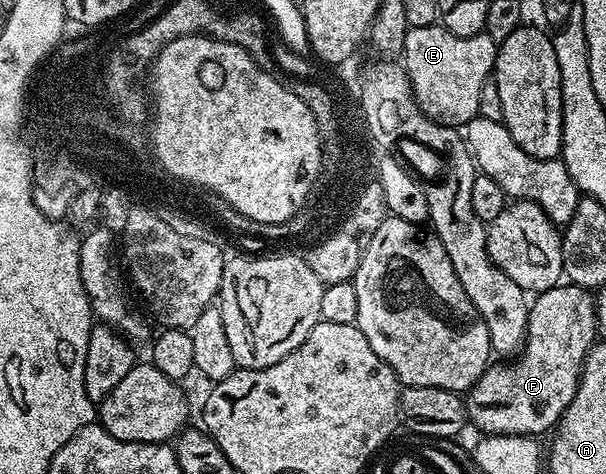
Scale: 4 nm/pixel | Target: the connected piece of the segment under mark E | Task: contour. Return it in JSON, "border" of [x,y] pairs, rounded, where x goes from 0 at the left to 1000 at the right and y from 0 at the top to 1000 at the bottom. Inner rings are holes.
{"border":[[[728,53],[675,57],[668,78],[663,139],[673,158],[688,226],[706,249],[718,251],[723,259],[736,259],[741,268],[757,270],[784,251],[792,241],[789,203],[795,198],[795,179],[814,156],[818,139],[820,97],[820,84],[810,82],[802,70],[779,78],[759,78],[751,76]]]}

